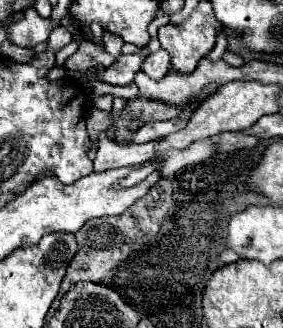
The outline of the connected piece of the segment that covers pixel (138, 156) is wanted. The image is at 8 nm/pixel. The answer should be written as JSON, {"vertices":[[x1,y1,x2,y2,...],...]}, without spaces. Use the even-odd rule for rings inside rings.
{"vertices":[[100,137,100,145,94,159,94,171,106,171,114,167,128,167,128,165,142,165,148,159,156,161,156,143,144,143,144,145,116,145,114,141]]}

